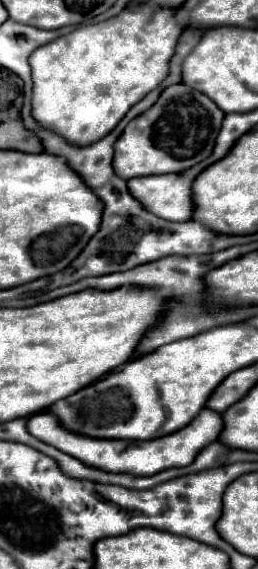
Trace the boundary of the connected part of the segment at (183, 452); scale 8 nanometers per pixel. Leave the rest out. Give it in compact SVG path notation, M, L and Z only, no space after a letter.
M204 408L188 426L184 426L178 432L172 432L168 436L146 440L146 442L132 442L132 440L88 440L88 436L76 436L76 432L68 432L66 428L60 428L60 420L48 412L34 414L28 418L28 430L30 434L38 436L42 442L56 446L58 450L76 456L88 466L106 470L106 472L130 472L134 476L152 476L160 470L176 468L176 466L188 466L194 462L194 456L218 440L220 428L224 428L224 420L220 420L220 412L214 412L210 408Z

